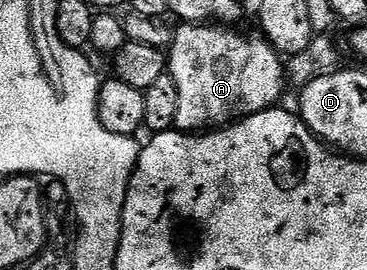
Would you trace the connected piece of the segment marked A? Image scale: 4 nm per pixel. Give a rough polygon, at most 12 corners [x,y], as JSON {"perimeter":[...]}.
{"perimeter":[[181,24],[167,50],[175,128],[273,108],[286,65],[263,36]]}

